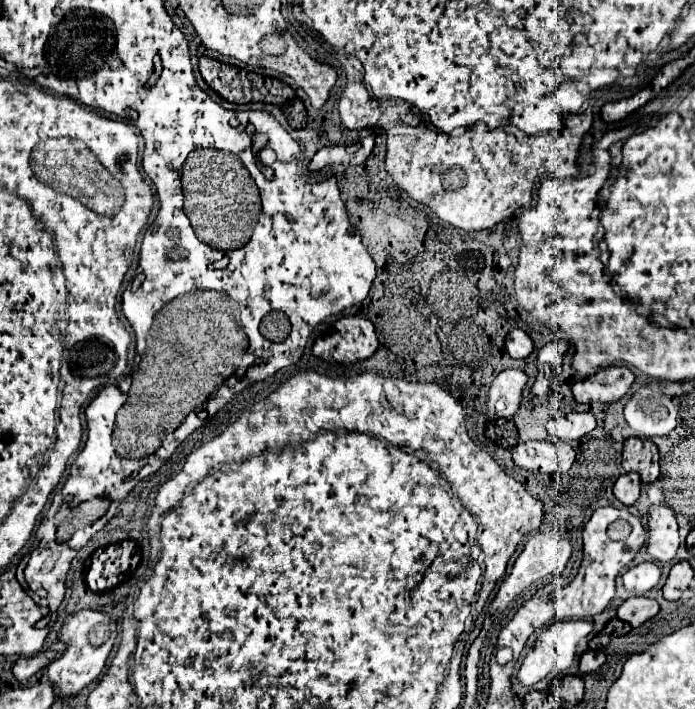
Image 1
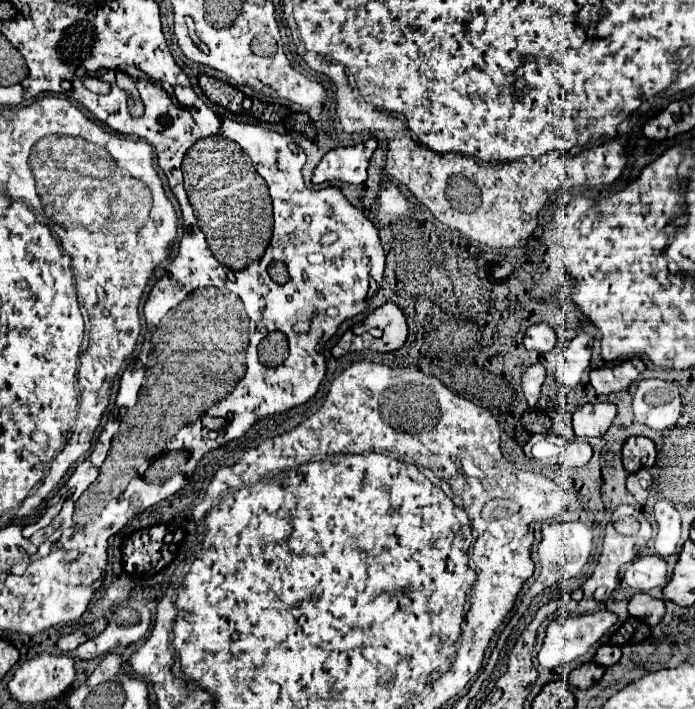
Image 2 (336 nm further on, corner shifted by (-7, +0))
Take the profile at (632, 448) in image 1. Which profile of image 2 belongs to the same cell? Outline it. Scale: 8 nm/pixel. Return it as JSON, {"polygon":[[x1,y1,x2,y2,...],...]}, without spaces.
{"polygon":[[630,436,622,446,622,464,626,472,638,472,640,468,650,468,656,458,654,442,646,436]]}

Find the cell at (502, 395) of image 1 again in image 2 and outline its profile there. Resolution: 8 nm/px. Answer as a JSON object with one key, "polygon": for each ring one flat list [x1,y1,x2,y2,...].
{"polygon":[[534,364,534,366,528,366,524,376,522,376,522,390,524,390,524,396,528,400,528,406,534,410,536,408,536,402,540,398,540,386,544,382,544,366,542,364]]}

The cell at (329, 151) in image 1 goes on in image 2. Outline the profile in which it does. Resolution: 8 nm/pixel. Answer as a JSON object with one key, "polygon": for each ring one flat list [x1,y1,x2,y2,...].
{"polygon":[[376,140,330,150,314,170,312,182,322,184,330,180,342,180,348,184,362,184,366,180,366,168,372,152,376,150]]}

